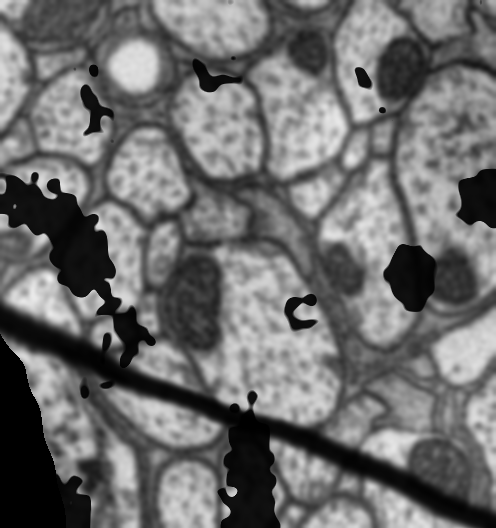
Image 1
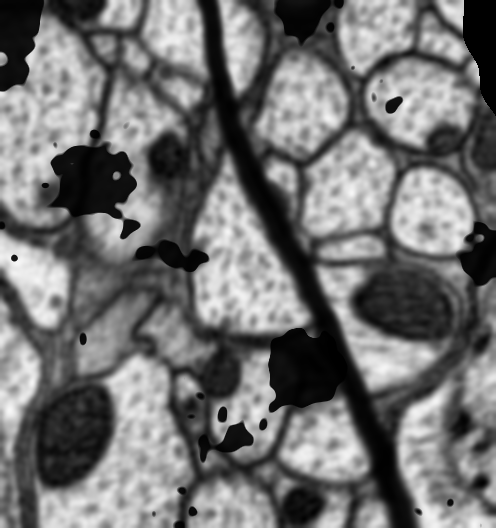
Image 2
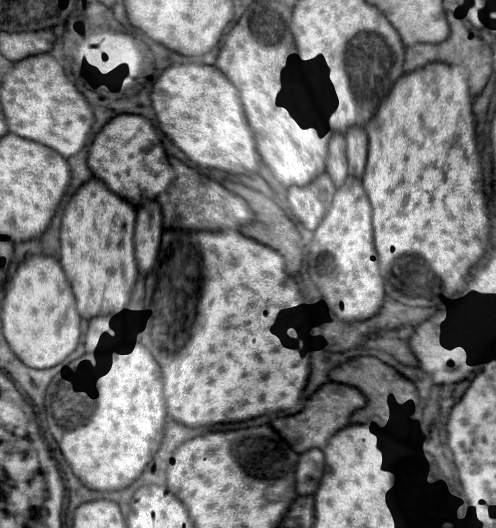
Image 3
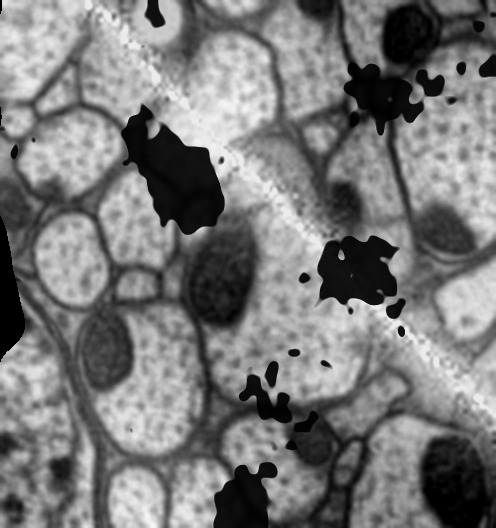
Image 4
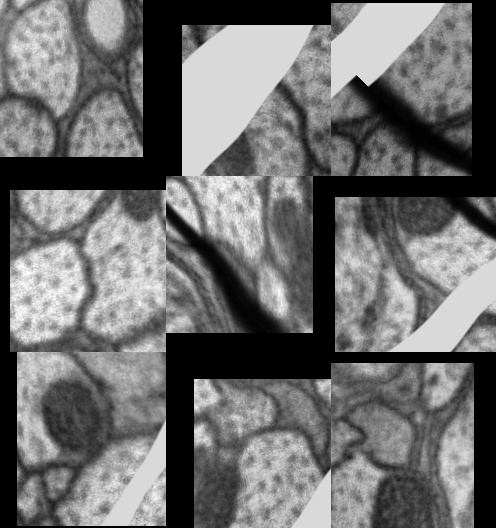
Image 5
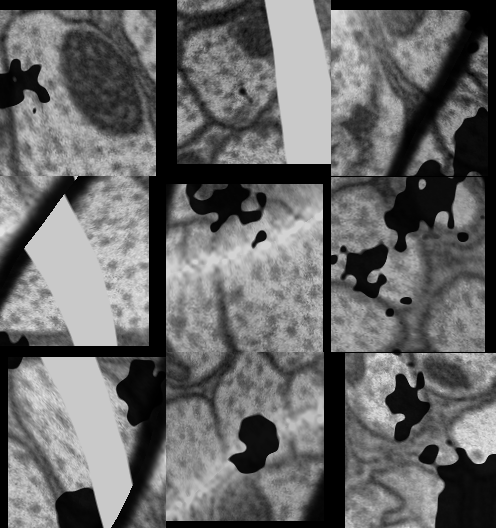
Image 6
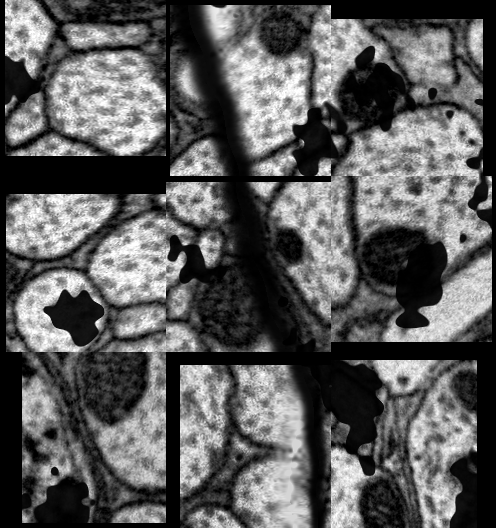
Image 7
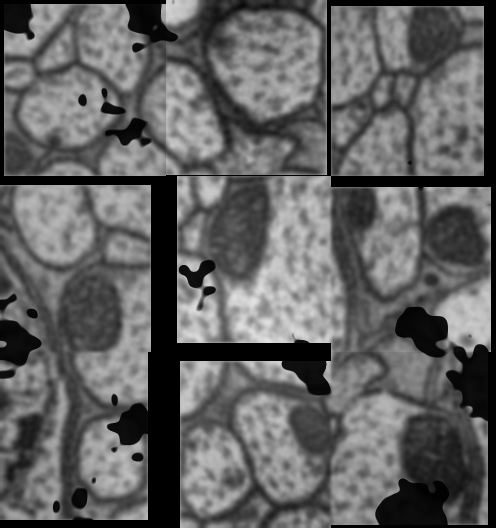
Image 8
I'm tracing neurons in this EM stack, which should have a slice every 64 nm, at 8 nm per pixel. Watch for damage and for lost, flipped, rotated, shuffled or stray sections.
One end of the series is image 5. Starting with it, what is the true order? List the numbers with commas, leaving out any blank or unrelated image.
5, 2, 6, 1, 4, 8, 3, 7

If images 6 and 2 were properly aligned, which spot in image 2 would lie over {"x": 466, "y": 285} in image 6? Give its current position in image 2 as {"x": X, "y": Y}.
{"x": 306, "y": 50}

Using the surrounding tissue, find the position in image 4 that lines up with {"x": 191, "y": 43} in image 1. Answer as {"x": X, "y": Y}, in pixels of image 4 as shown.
{"x": 213, "y": 7}

